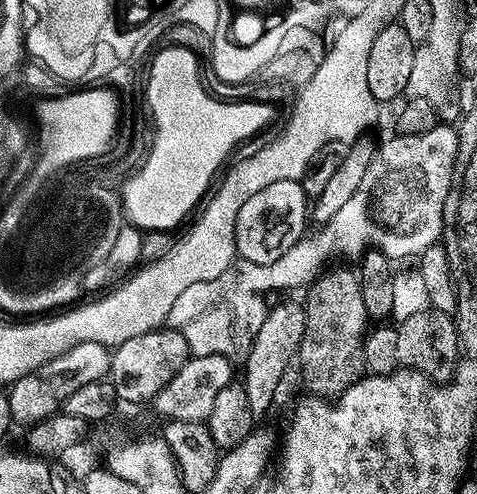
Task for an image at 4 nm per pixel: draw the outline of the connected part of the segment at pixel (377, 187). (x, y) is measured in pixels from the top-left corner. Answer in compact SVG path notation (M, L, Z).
M437 125L424 135L395 133L392 136L392 139L387 139L380 147L374 148L371 164L369 169L365 169L365 177L361 177L361 185L357 185L357 193L353 193L353 197L349 197L349 201L341 209L337 209L337 213L333 213L329 222L315 229L319 231L312 230L306 237L297 240L293 249L285 253L285 257L277 257L277 261L269 265L257 265L253 261L239 259L232 263L229 269L225 269L221 277L213 277L213 281L197 281L197 285L189 285L181 292L181 297L173 301L173 307L169 309L165 323L172 331L185 337L192 356L214 355L228 361L245 356L268 314L265 295L270 290L288 293L294 287L300 289L310 287L324 274L326 267L323 266L334 257L335 251L343 259L358 260L368 248L371 248L392 261L398 261L407 259L410 255L418 257L425 249L436 246L442 240L445 197L449 197L459 148L456 128Z

